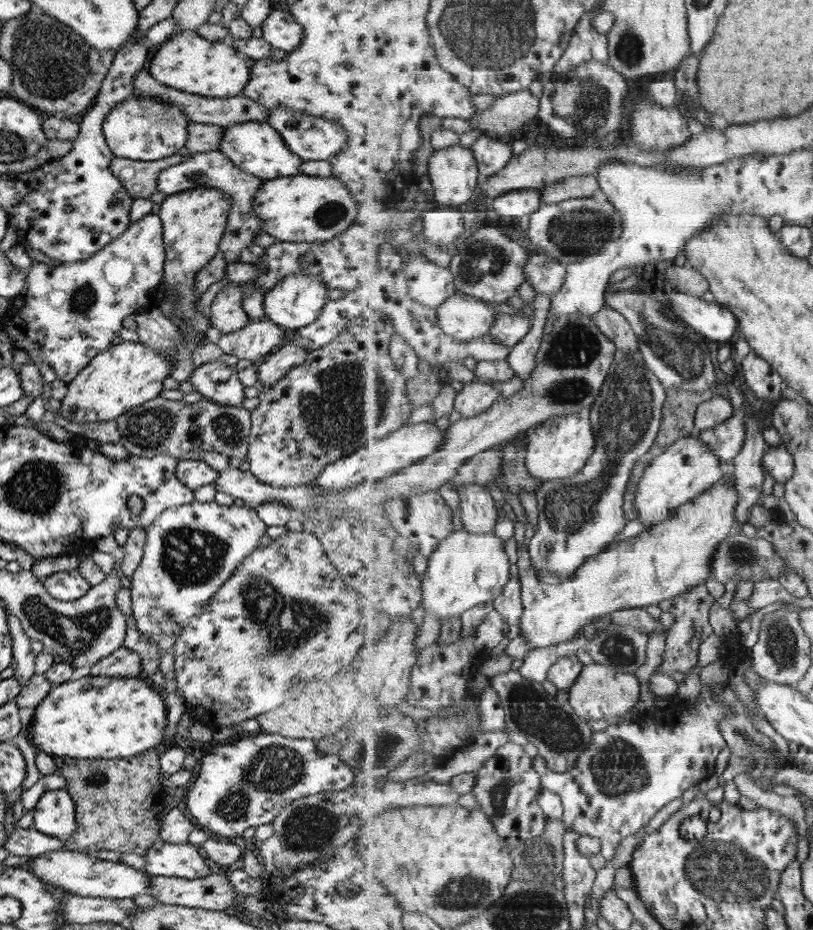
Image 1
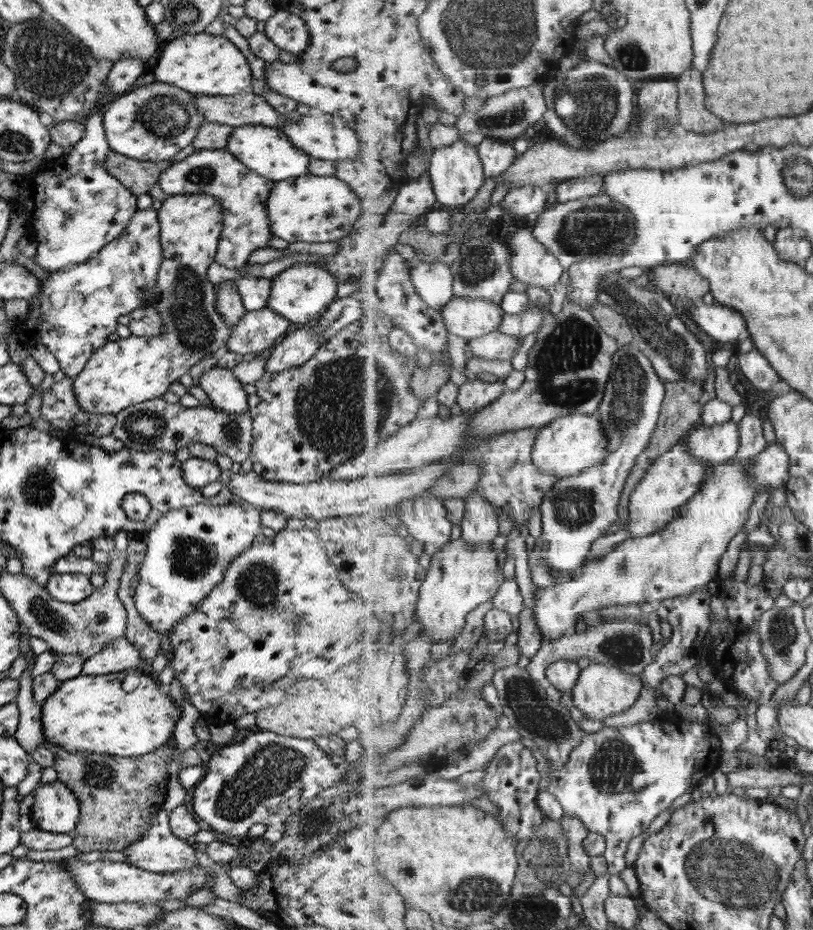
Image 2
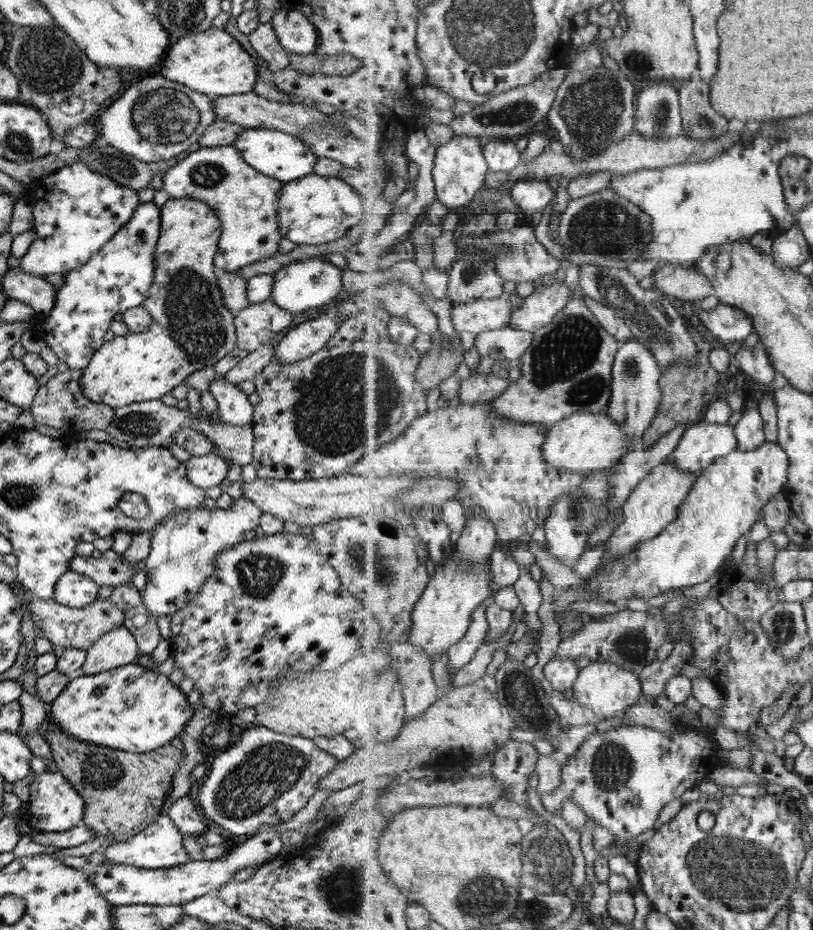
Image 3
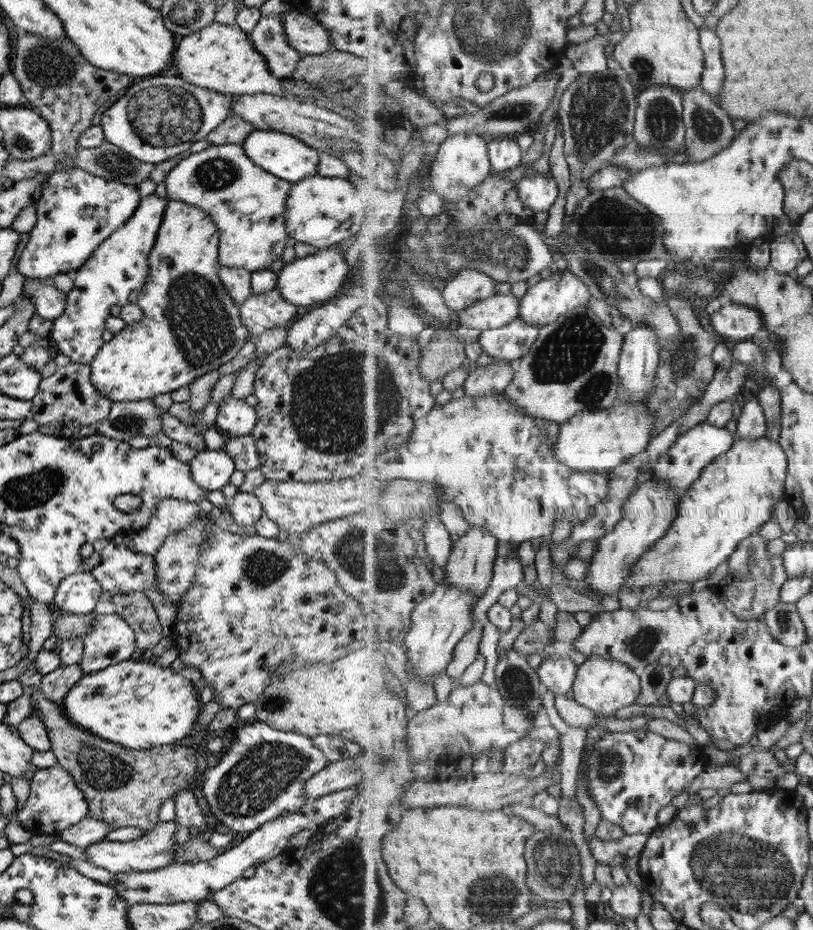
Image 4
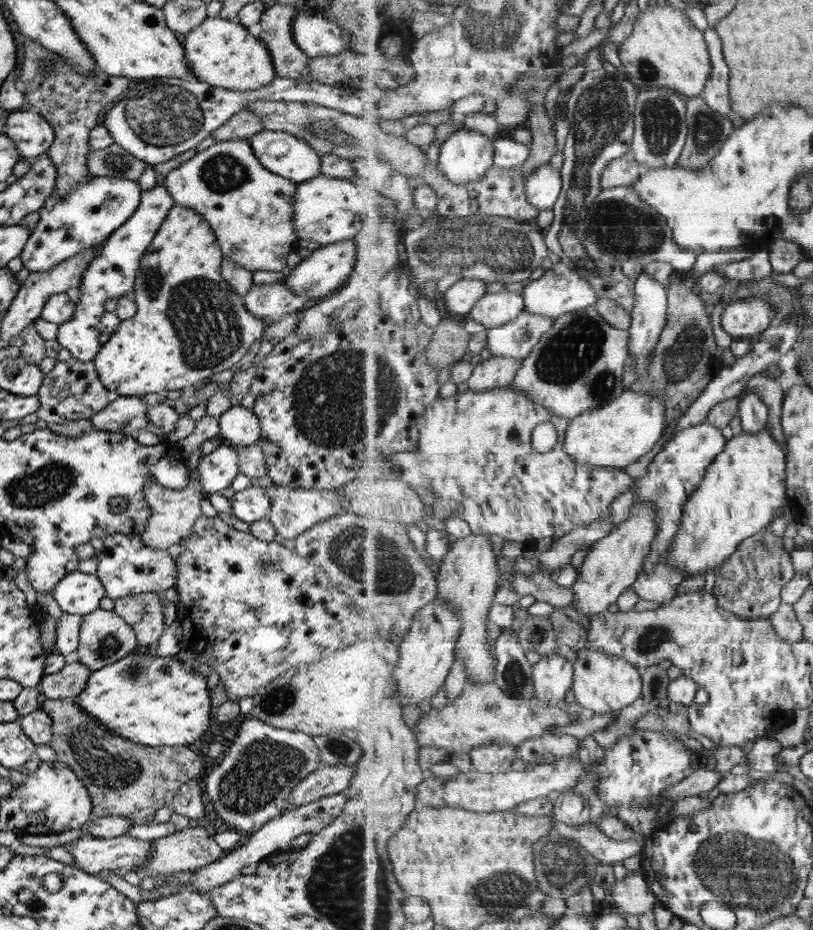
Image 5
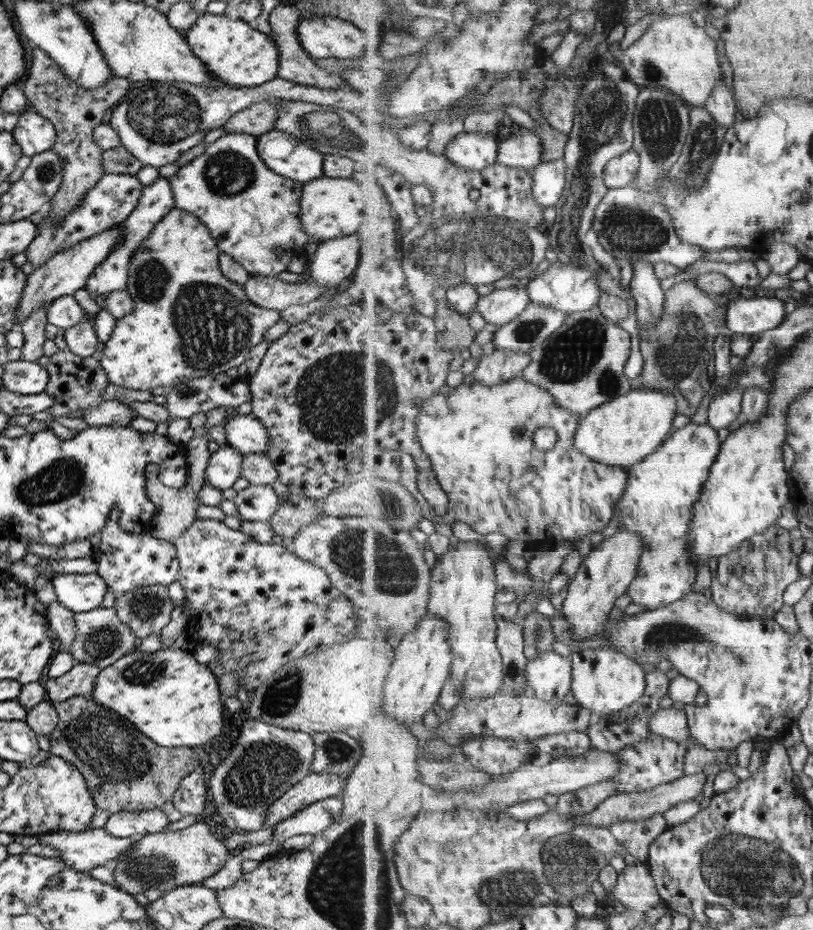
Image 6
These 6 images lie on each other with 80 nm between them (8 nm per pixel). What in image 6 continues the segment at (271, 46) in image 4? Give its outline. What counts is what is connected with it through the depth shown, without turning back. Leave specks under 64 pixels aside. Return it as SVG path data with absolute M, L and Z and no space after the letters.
M281 2L275 5L275 8L272 8L271 12L269 12L269 16L267 16L267 22L269 23L269 27L271 27L271 35L273 35L270 39L275 45L278 54L276 76L283 80L314 86L320 89L349 89L350 91L357 91L360 94L360 97L364 95L362 82L356 80L347 82L341 80L341 78L337 78L337 75L326 73L323 69L315 66L313 59L311 59L303 48L301 48L301 45L294 34L297 25L297 15L298 10L295 7Z

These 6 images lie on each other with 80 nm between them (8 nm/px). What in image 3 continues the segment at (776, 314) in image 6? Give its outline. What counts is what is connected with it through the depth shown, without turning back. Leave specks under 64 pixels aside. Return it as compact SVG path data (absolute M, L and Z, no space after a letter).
M719 303L712 310L702 310L694 315L721 343L742 343L747 336L755 332L755 323L751 315L737 307Z

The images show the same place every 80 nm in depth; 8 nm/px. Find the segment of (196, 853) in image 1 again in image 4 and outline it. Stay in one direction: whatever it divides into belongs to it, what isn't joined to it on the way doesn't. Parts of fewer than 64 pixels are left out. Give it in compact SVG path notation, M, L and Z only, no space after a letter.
M158 820L146 833L135 840L127 842L95 842L83 848L89 864L109 873L147 872L162 868L173 863L175 859L175 823Z

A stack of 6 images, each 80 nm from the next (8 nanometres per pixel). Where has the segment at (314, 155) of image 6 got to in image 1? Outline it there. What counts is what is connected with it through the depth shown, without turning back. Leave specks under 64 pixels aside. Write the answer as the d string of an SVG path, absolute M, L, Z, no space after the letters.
M245 121L224 127L217 149L235 167L265 181L299 175L299 168L303 164L303 160L284 145L280 134L265 121Z

